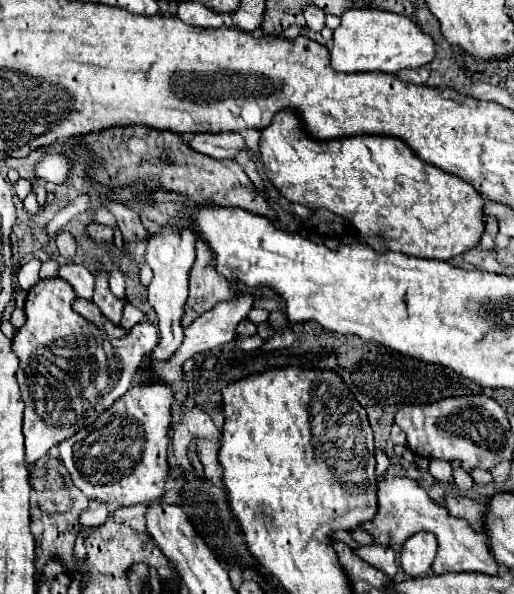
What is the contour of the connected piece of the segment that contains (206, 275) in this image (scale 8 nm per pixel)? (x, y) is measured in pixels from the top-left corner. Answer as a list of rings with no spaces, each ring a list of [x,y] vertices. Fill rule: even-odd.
[[[198,237],[196,261],[190,271],[190,295],[186,301],[182,325],[188,327],[196,317],[212,309],[212,305],[230,301],[234,297],[238,297],[238,293],[232,291],[230,283],[214,269],[214,253],[210,253],[210,247]]]

